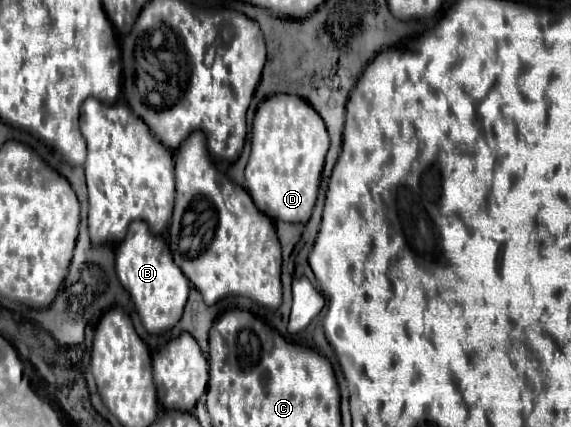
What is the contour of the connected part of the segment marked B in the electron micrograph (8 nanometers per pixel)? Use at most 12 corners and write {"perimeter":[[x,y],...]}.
{"perimeter":[[141,219],[115,271],[143,327],[167,331],[191,287],[165,239]]}

